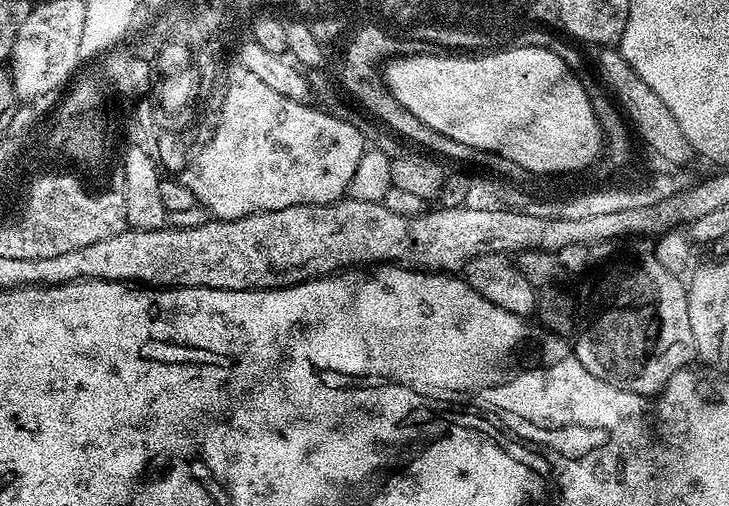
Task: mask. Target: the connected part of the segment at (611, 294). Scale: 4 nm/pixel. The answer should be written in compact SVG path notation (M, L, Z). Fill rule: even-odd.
M648 238L597 243L590 252L588 278L584 293L578 296L574 333L578 362L594 378L602 378L618 390L649 398L661 395L670 378L697 359L685 281L658 262L653 241Z

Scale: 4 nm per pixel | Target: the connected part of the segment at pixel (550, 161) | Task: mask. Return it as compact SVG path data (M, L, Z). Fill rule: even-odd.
M513 46L483 54L430 55L434 54L389 59L383 65L382 79L414 118L438 134L510 158L530 174L580 172L601 159L603 130L590 98L558 54Z

